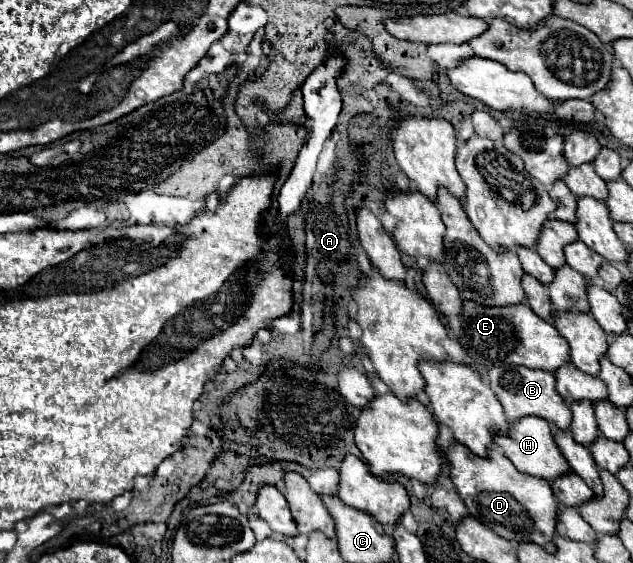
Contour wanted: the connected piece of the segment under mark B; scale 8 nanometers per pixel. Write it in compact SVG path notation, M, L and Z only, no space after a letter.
M493 366L487 374L491 390L497 394L499 402L505 408L505 416L509 422L521 418L521 416L539 416L547 422L555 424L561 430L567 430L571 424L571 410L565 404L565 400L555 390L555 378L551 372L545 370L531 370L525 366Z

